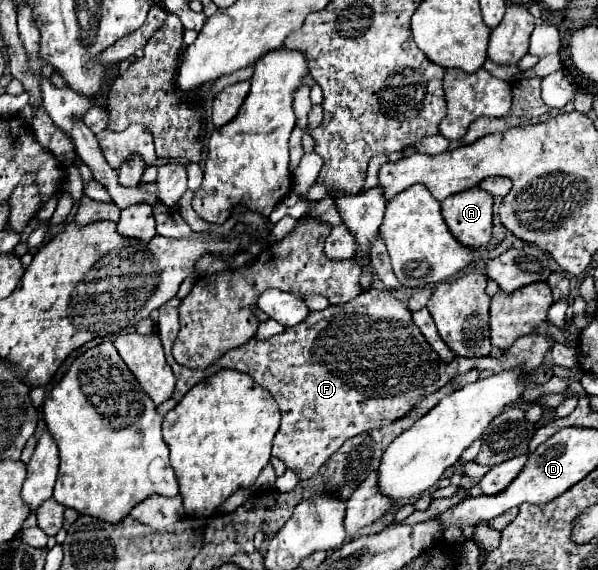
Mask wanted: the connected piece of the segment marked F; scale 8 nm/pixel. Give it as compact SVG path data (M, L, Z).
M372 288L346 304L330 306L322 312L310 312L304 324L298 324L296 328L286 328L286 332L280 336L274 336L268 340L252 338L248 344L226 352L216 364L212 364L206 370L190 370L186 366L180 366L172 356L172 344L176 340L176 328L178 328L178 306L180 306L180 298L176 296L160 308L160 318L158 318L158 336L164 344L166 360L172 366L176 376L176 388L172 398L178 402L192 386L196 386L204 378L210 378L218 370L238 370L252 376L252 380L258 386L266 388L274 396L282 412L282 424L278 434L274 436L272 456L280 458L286 464L286 468L298 474L300 480L312 478L318 472L318 468L346 440L366 430L388 426L394 420L406 416L424 396L446 386L454 376L464 374L468 370L492 370L496 374L508 368L520 368L520 364L524 364L524 372L532 372L534 368L540 366L540 362L544 360L544 354L554 346L554 340L550 336L530 334L516 340L516 344L512 344L512 348L508 348L500 358L490 358L490 356L454 358L450 364L444 364L440 356L436 356L432 346L424 340L416 324L412 322L410 310L398 298L394 298L392 292L382 288Z

